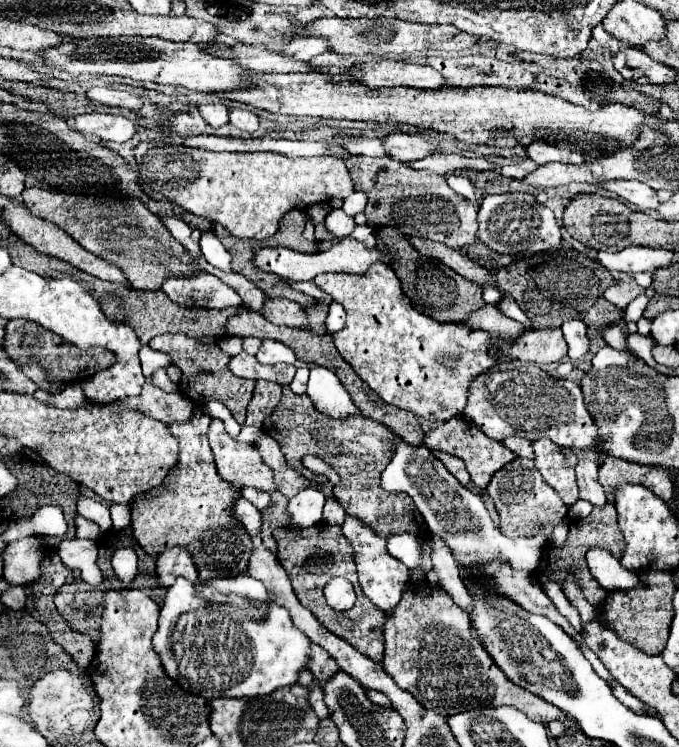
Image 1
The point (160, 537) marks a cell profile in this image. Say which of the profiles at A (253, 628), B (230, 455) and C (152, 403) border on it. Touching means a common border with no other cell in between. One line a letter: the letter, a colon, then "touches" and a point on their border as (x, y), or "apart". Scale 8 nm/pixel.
A: touches (223, 576)
B: touches (214, 462)
C: touches (184, 420)

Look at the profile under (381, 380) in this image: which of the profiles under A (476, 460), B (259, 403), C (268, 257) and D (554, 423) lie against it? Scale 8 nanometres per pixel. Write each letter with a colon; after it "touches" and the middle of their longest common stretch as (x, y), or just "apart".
A: touches (449, 419)
B: apart
C: touches (349, 272)
D: touches (468, 386)

